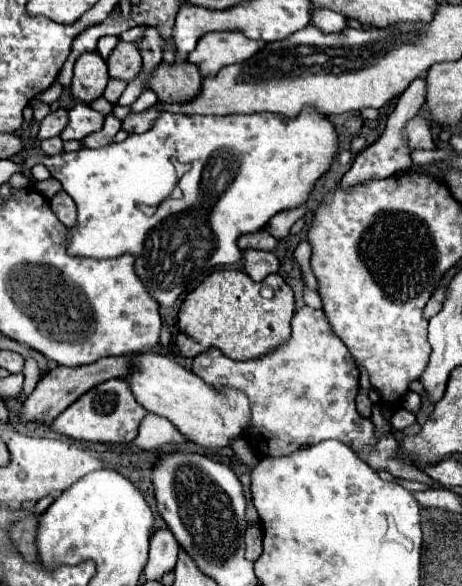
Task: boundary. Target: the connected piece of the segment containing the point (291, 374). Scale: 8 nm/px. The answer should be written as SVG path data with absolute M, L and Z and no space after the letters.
M307 305L297 309L291 319L289 339L277 345L271 353L265 353L251 361L235 361L225 357L219 349L207 349L193 359L191 371L215 389L241 389L249 397L253 417L247 433L265 439L283 439L275 441L275 447L267 447L267 451L261 451L263 455L279 457L307 445L317 445L325 439L337 439L345 445L353 445L351 449L373 471L387 471L397 479L409 479L425 483L429 487L437 487L437 481L433 481L427 473L395 457L397 441L393 433L375 437L373 423L357 413L357 365L343 341L339 341L339 337L331 333L321 309L311 309Z

